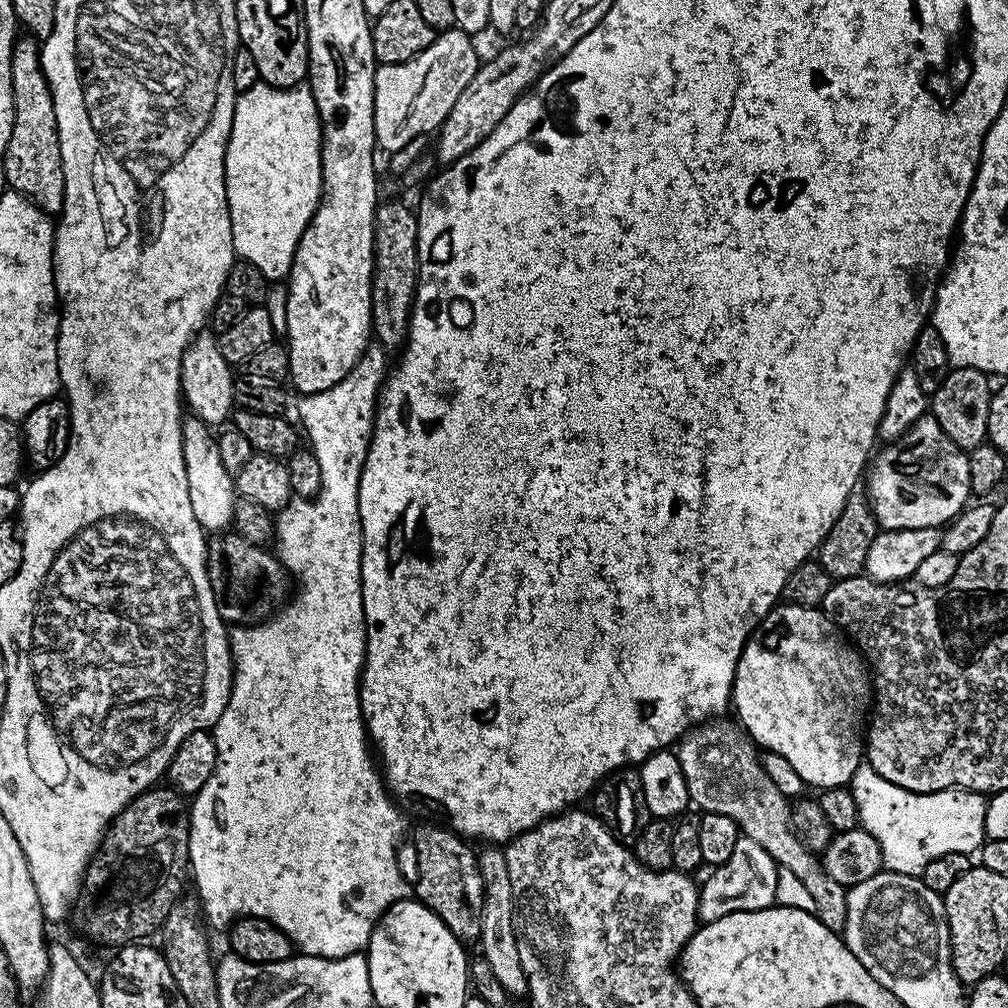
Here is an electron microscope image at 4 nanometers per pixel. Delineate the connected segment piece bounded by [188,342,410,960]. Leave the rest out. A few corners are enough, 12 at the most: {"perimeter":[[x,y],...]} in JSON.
{"perimeter":[[390,360],[300,396],[301,584],[231,629],[202,916],[363,953],[409,899],[360,709],[358,486]]}

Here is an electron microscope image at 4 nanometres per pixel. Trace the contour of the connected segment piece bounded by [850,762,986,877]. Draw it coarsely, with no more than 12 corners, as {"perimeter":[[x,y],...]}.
{"perimeter":[[866,762],[850,787],[887,871],[975,853],[986,800],[908,792]]}

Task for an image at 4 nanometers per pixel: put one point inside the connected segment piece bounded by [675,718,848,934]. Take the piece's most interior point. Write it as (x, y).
(723, 775)

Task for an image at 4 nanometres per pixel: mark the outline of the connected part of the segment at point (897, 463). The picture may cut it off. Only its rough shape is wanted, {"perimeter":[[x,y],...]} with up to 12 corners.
{"perimeter":[[931,414],[866,472],[881,529],[940,528],[969,503],[967,455]]}

